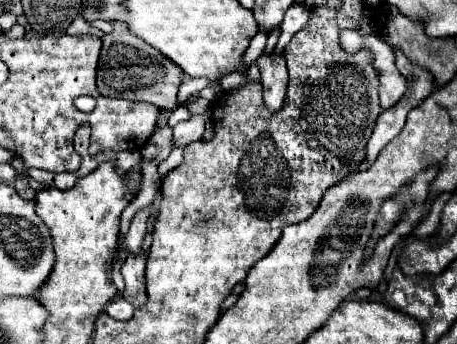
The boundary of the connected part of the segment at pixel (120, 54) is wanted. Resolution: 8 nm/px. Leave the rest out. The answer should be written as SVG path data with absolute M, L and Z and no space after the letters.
M115 21L113 33L103 37L103 49L97 67L97 91L103 97L145 101L159 109L173 111L177 107L177 89L181 85L181 75L183 71L171 63L171 59L133 35L123 21Z

